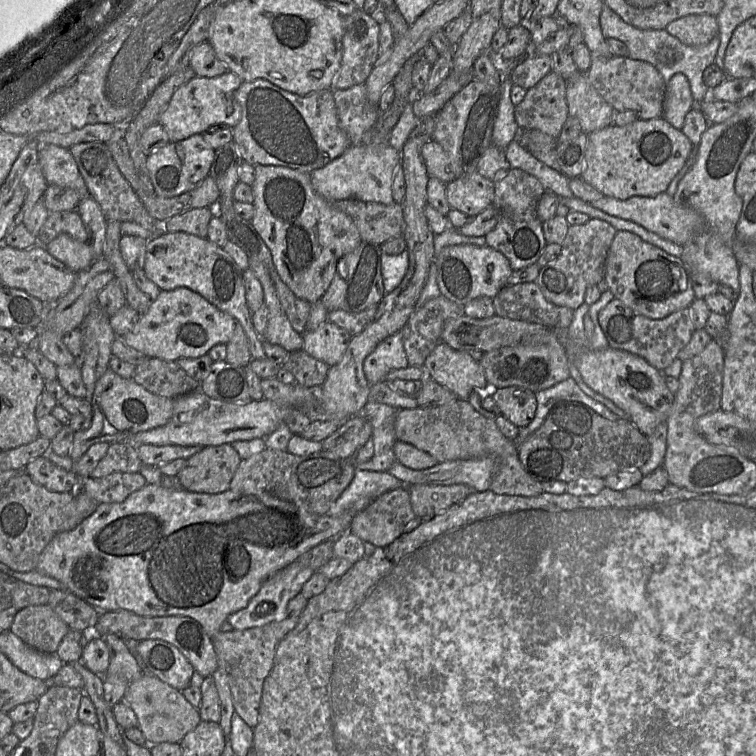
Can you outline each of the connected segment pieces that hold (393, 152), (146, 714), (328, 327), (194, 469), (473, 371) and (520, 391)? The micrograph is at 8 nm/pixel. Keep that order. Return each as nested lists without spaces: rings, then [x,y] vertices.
[[[352,144],[345,152],[326,166],[309,173],[314,191],[329,200],[356,199],[364,202],[378,202],[389,205],[394,203],[392,181],[395,169],[400,165],[400,152],[390,144],[366,145]]]
[[[144,673],[130,683],[121,702],[135,713],[138,720],[137,727],[143,733],[147,746],[162,742],[179,743],[202,721],[198,709],[185,699],[181,691],[162,682],[152,674]]]
[[[327,320],[315,330],[303,334],[302,350],[332,367],[342,359],[352,337],[347,330]]]
[[[230,443],[204,446],[186,460],[176,475],[179,487],[189,491],[227,491],[241,457]]]
[[[444,342],[428,355],[424,369],[428,377],[462,400],[467,400],[474,389],[490,387],[479,362],[468,351],[456,350]]]
[[[509,386],[491,389],[491,395],[501,415],[519,428],[526,427],[534,418],[537,400],[527,388]]]

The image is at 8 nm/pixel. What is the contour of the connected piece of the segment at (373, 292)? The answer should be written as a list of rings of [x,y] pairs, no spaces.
[[[362,241],[352,252],[338,262],[336,274],[320,301],[328,309],[360,312],[372,305],[378,305],[385,297],[381,272],[381,245]]]

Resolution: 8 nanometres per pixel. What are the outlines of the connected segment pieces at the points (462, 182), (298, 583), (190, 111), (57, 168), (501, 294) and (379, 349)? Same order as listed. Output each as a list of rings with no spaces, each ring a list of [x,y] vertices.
[[[469,173],[446,184],[446,197],[452,209],[474,217],[492,205],[495,182],[479,173]]]
[[[297,561],[292,562],[271,575],[262,584],[259,591],[249,600],[247,606],[230,614],[226,621],[234,630],[243,630],[253,627],[261,627],[279,619],[284,615],[288,602],[300,593],[303,585],[314,572],[315,570],[306,565],[298,563]]]
[[[234,72],[213,78],[195,76],[173,94],[159,122],[168,133],[170,142],[185,140],[220,127],[234,128],[241,120],[241,108],[234,98],[242,80]]]
[[[41,145],[39,163],[49,185],[71,188],[77,191],[82,198],[89,195],[85,181],[69,148]]]
[[[535,282],[505,285],[493,298],[495,314],[537,323],[552,329],[567,329],[573,311],[549,302]]]
[[[402,331],[388,336],[365,358],[363,370],[369,384],[386,381],[386,375],[393,369],[409,365],[403,345]]]

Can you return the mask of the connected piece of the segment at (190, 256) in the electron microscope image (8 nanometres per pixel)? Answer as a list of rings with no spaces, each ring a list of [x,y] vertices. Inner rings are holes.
[[[165,232],[147,241],[144,271],[148,279],[160,290],[171,291],[179,287],[189,288],[200,294],[219,310],[232,316],[243,328],[252,359],[265,358],[263,339],[251,321],[247,306],[242,271],[233,258],[221,247],[206,238],[185,232]]]

